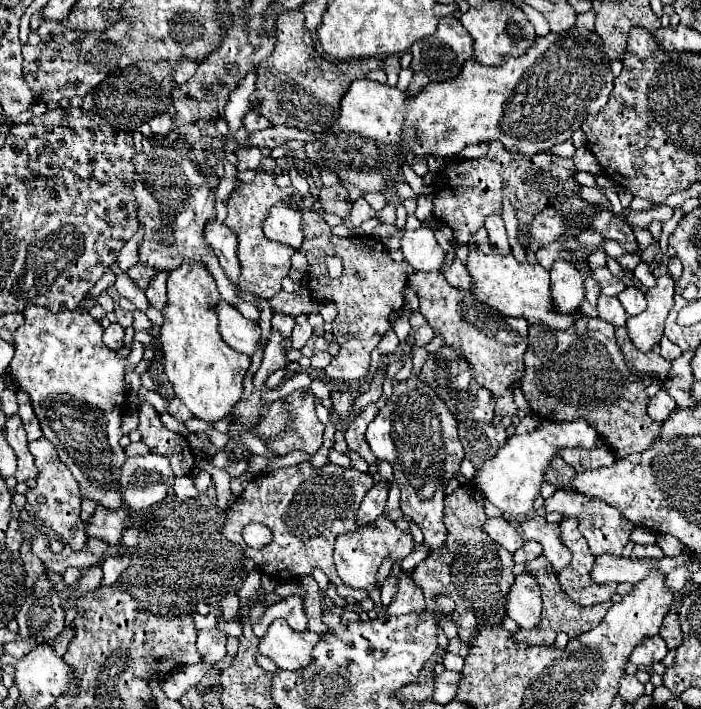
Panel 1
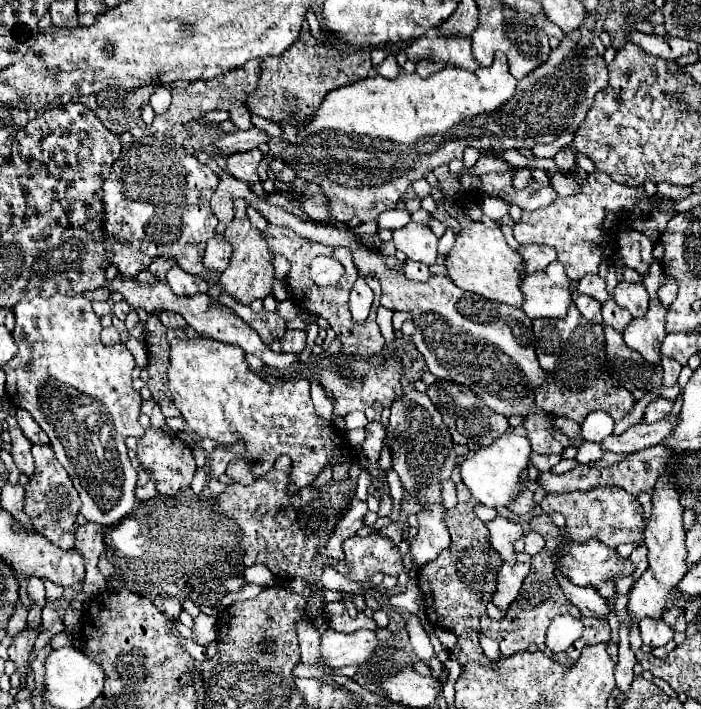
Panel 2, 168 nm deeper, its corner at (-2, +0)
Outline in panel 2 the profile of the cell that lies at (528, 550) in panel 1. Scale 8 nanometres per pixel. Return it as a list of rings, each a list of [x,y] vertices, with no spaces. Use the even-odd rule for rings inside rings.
[[[526,532],[522,538],[514,542],[516,552],[528,552],[530,556],[538,554],[544,548],[544,538],[538,532]]]

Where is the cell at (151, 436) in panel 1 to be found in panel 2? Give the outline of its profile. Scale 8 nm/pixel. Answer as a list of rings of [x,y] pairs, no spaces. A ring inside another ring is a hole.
[[[148,428],[138,442],[138,462],[156,482],[156,496],[148,502],[136,504],[136,510],[130,514],[130,518],[120,522],[116,530],[106,530],[106,558],[112,562],[116,574],[122,578],[128,590],[148,598],[164,616],[172,616],[172,620],[180,616],[186,600],[194,602],[196,606],[218,606],[228,594],[224,582],[230,576],[240,574],[244,566],[240,532],[236,532],[228,514],[220,514],[220,510],[216,510],[216,498],[200,500],[200,496],[190,490],[196,462],[190,448],[186,448],[182,440],[172,438],[160,428]]]

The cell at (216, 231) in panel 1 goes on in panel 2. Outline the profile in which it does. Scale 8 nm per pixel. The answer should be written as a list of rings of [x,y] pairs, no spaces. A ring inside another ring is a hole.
[[[220,238],[218,242],[208,242],[204,250],[204,266],[209,273],[223,272],[229,266],[230,254],[232,248],[228,246],[228,242],[224,242],[224,238]]]

